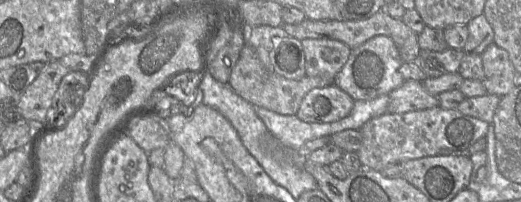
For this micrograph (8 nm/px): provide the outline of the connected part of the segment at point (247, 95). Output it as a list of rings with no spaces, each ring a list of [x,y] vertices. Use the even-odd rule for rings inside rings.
[[[246,43],[241,50],[237,63],[231,71],[227,84],[237,95],[254,107],[262,107],[281,115],[296,115],[303,98],[309,91],[329,86],[331,83],[331,81],[325,78],[307,75],[299,80],[286,79],[274,71],[266,69],[256,51]]]

